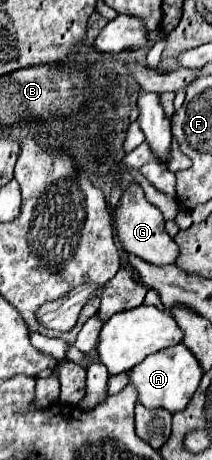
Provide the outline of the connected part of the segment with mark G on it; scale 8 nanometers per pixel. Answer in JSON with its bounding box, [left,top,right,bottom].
[114,184,180,266]

